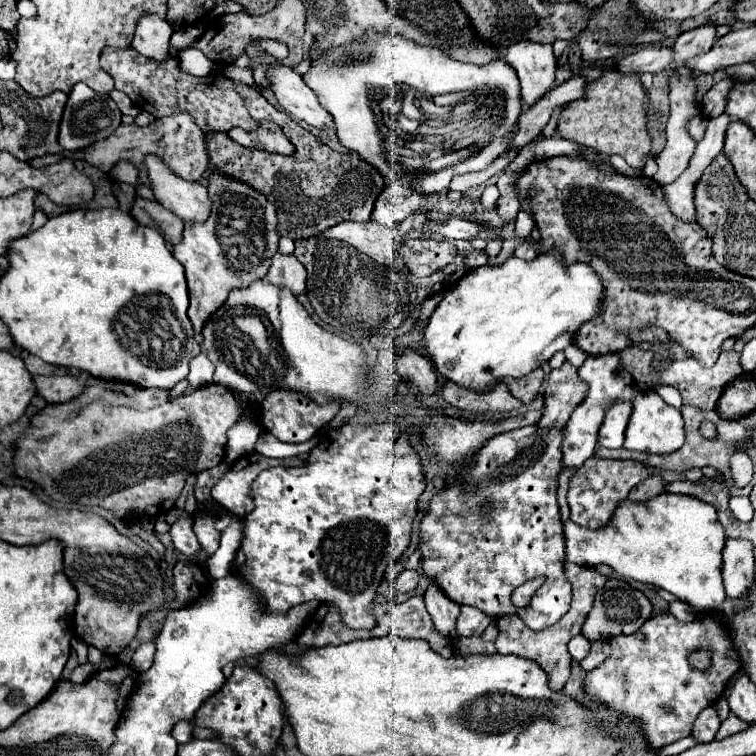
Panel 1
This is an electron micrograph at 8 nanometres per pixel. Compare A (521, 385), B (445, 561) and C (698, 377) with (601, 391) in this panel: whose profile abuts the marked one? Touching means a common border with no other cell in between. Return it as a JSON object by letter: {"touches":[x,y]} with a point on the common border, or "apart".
{"A":"apart","B":{"touches":[561,450]},"C":{"touches":[626,373]}}

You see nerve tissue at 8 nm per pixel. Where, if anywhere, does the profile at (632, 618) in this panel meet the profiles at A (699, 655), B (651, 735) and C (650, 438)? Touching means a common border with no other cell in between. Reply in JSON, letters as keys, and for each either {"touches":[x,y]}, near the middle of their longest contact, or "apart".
{"A":"apart","B":{"touches":[632,632]},"C":"apart"}

